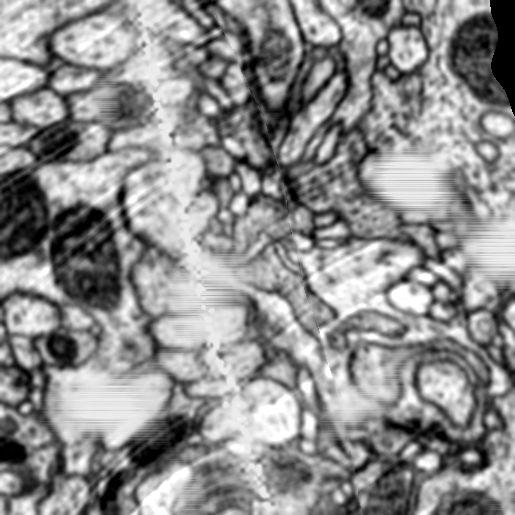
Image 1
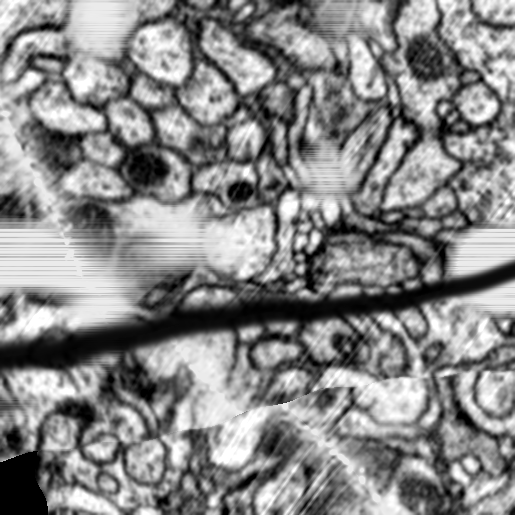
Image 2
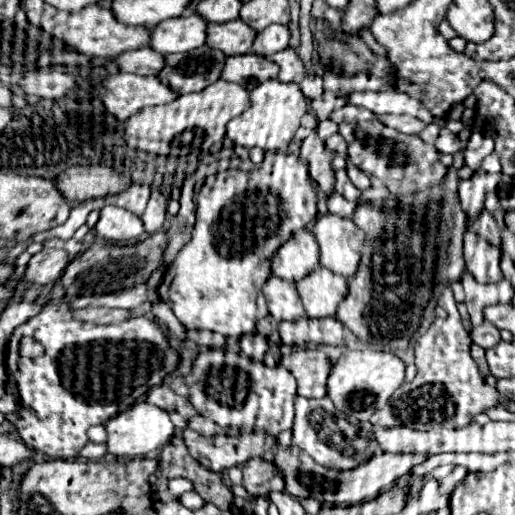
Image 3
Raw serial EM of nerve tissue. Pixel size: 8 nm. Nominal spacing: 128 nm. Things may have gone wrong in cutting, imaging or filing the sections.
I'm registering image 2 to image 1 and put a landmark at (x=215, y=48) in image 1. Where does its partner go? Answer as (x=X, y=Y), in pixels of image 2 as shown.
(x=268, y=87)

